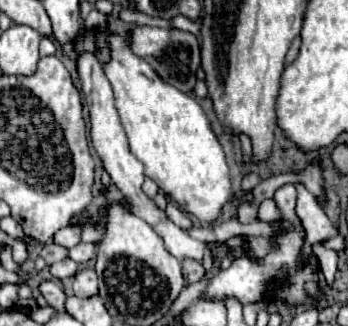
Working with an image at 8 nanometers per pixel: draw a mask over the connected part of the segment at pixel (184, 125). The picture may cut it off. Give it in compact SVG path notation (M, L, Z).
M108 34L106 40L112 60L104 64L104 72L114 90L116 110L128 136L130 152L144 164L144 174L152 178L168 198L200 222L212 224L232 200L232 182L224 150L206 114L194 96L166 86L144 58L134 56L124 38Z

